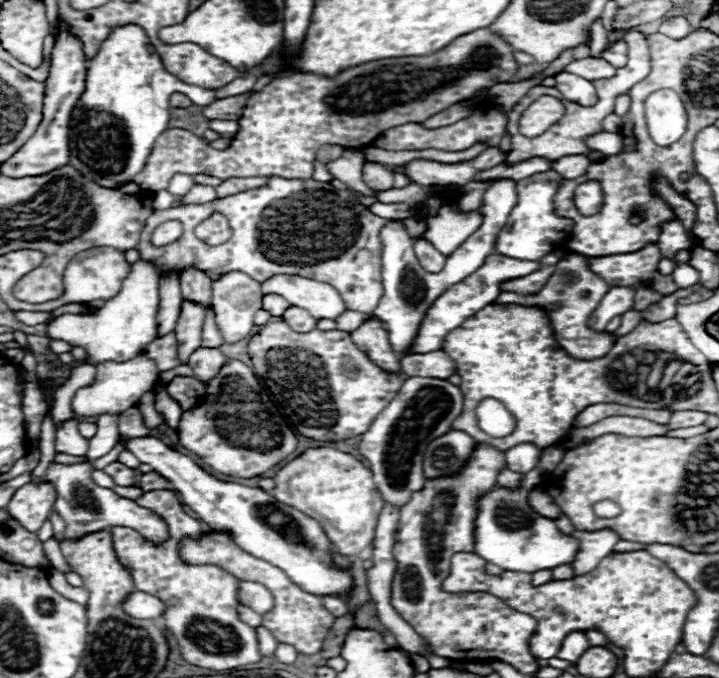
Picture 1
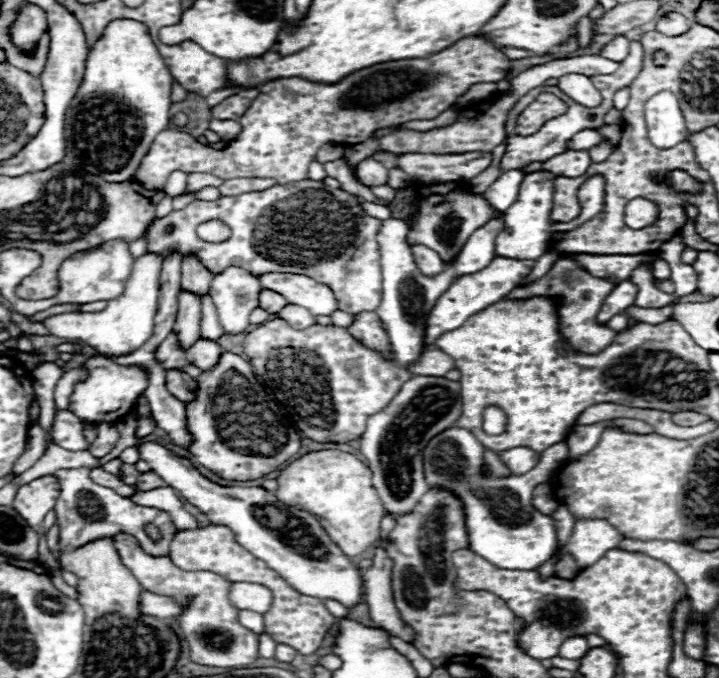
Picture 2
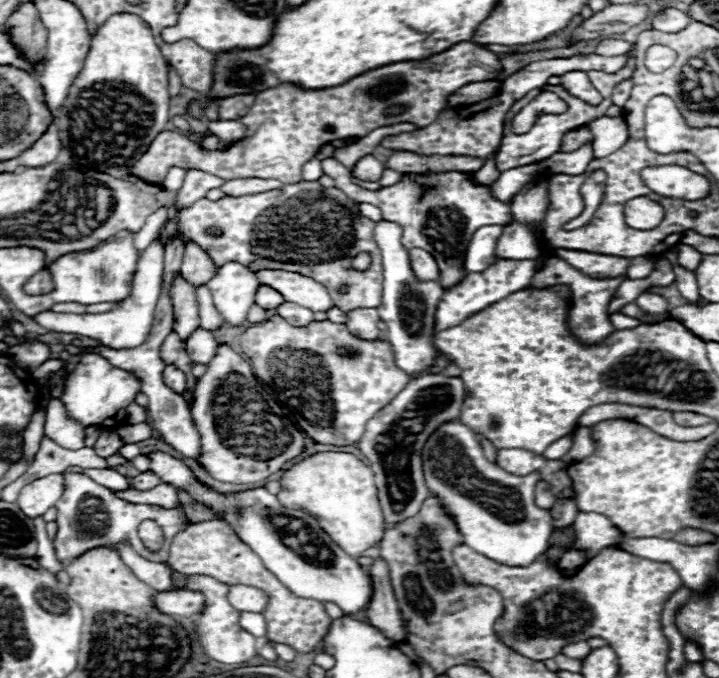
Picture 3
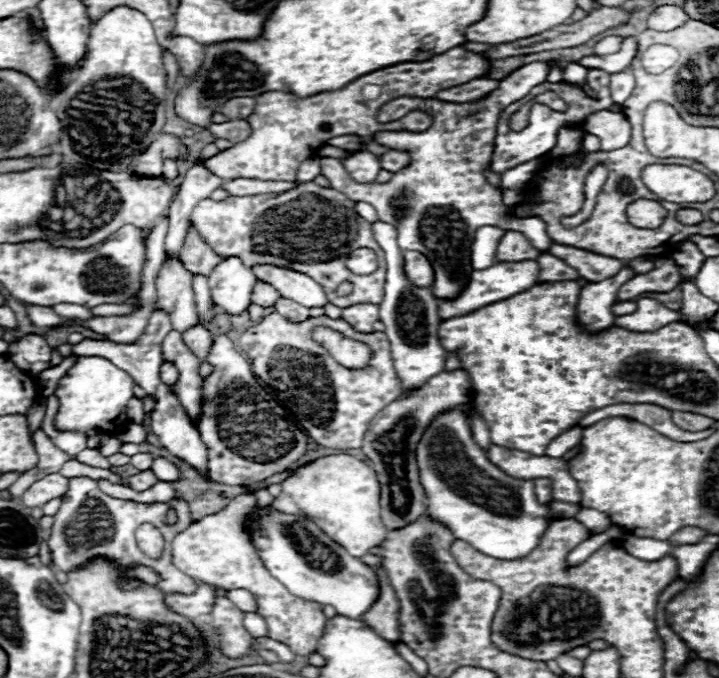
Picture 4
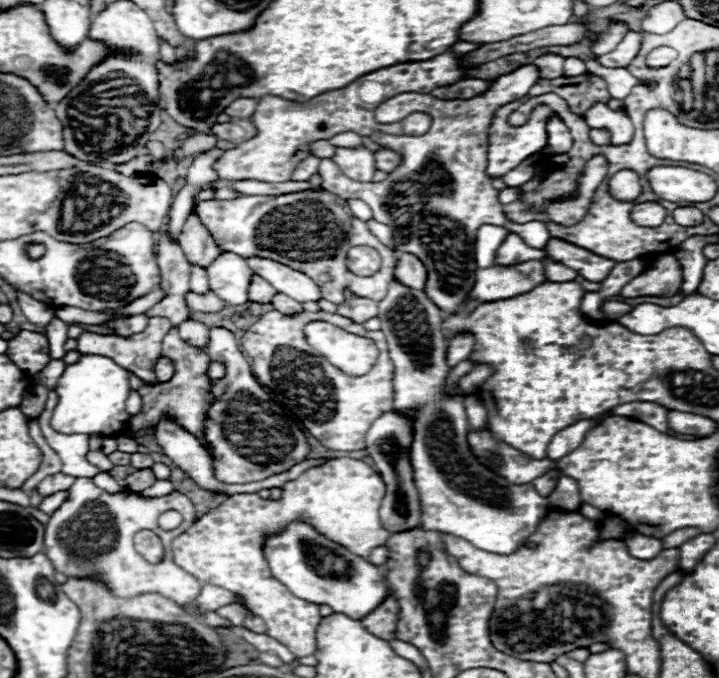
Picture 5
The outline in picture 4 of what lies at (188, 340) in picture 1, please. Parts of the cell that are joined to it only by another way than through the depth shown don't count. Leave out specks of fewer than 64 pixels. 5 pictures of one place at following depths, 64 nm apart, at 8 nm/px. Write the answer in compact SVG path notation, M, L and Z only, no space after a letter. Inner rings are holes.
M166 260L164 268L160 270L158 276L158 302L156 308L162 308L172 316L172 328L178 332L186 332L188 328L200 324L198 314L196 314L196 300L194 300L194 290L192 290L192 276L188 270L184 270L180 260Z

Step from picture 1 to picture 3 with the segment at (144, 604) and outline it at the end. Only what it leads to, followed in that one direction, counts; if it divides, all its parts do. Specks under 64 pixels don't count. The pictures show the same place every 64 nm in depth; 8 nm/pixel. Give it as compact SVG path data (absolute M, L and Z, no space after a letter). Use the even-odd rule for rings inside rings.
M164 592L154 596L154 604L158 612L166 616L178 616L178 618L190 618L196 616L204 606L204 596L200 592Z

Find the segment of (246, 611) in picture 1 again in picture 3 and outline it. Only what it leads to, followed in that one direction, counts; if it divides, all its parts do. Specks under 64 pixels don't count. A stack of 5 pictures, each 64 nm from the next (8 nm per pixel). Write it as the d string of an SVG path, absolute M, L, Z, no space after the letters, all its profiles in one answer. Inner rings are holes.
M240 612L240 626L246 632L252 632L252 636L256 638L266 636L266 622L264 622L264 616L258 612Z

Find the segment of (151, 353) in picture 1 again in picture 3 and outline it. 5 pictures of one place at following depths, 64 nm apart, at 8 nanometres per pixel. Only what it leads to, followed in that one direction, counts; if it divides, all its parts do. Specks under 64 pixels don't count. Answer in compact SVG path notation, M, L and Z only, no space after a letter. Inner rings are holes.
M172 332L172 334L164 340L164 344L162 344L162 348L160 348L160 358L164 360L164 364L172 364L172 366L180 368L184 374L190 376L190 370L192 370L194 362L192 362L190 356L186 354L186 346L184 346L184 342L178 338L176 332Z

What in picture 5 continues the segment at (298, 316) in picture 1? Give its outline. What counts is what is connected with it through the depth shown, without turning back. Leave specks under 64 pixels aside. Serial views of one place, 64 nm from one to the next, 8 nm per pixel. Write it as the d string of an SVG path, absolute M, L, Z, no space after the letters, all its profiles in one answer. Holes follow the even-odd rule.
M276 294L276 300L272 300L272 306L274 306L278 312L286 314L286 316L292 316L292 314L300 314L300 312L304 312L304 308L302 308L300 302L296 302L296 300L292 300L292 298L284 296L284 294Z

